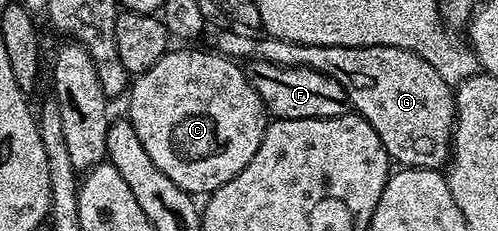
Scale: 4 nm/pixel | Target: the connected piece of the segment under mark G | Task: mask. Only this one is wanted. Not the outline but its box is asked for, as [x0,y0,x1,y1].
[215,30,456,169]

